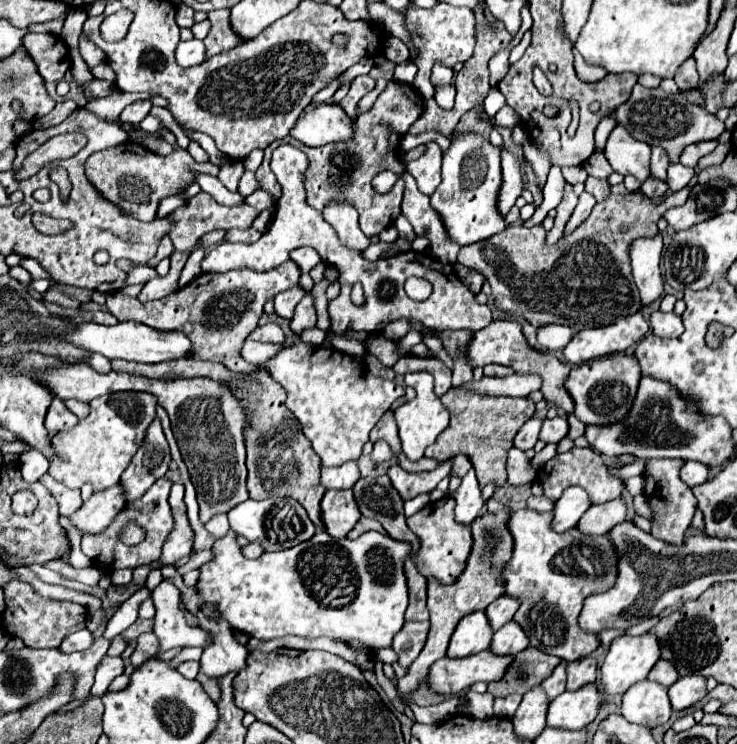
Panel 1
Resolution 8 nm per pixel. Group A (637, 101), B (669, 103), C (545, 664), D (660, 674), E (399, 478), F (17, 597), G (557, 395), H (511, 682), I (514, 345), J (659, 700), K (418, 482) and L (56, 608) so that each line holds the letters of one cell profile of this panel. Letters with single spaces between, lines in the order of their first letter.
A B
C H
D
E K
F L
G I
J

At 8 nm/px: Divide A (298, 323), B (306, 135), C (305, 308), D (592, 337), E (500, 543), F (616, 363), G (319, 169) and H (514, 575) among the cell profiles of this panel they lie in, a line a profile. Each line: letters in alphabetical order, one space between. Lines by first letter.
A C
B
D
E
F
G
H

